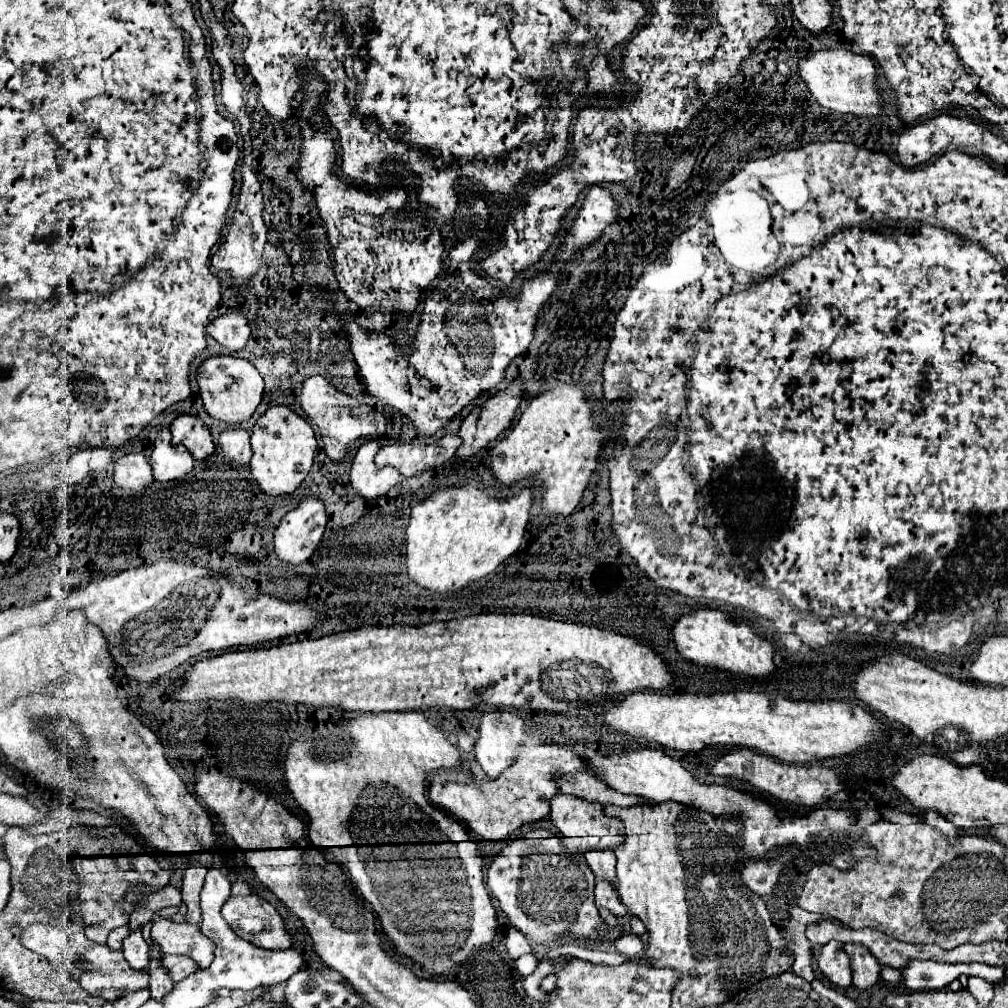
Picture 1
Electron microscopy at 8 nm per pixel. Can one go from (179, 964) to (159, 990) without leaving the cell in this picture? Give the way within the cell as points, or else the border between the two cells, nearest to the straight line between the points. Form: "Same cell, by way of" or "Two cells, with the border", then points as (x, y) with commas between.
Two cells, with the border (164, 954), (163, 960), (161, 961), (161, 965), (164, 967), (164, 970), (168, 971), (168, 974), (171, 975), (174, 982)

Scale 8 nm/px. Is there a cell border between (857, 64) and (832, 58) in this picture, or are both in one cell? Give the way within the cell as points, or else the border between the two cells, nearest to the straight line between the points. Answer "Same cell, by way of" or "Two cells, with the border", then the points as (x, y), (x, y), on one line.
Same cell, by way of (845, 62)

